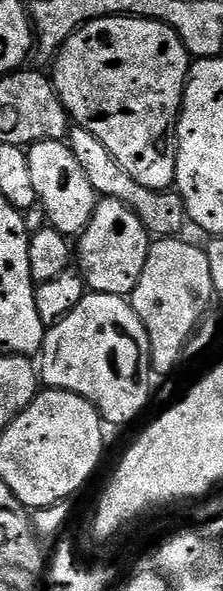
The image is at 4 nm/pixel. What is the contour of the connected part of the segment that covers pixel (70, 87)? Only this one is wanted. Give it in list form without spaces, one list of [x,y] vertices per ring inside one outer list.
[[[118,16],[116,18],[96,18],[93,22],[80,26],[58,52],[51,66],[51,77],[53,87],[57,89],[59,100],[65,111],[69,113],[70,119],[76,125],[87,128],[87,132],[91,132],[91,136],[95,136],[95,140],[99,140],[99,144],[103,144],[103,148],[107,148],[107,152],[111,152],[111,156],[115,156],[119,168],[123,168],[123,172],[127,172],[127,176],[139,180],[139,184],[143,184],[143,188],[168,190],[177,181],[177,119],[181,112],[181,102],[185,99],[185,83],[189,80],[190,65],[189,51],[186,50],[184,44],[179,40],[179,36],[170,26],[165,26],[162,22],[152,22],[149,18]]]

